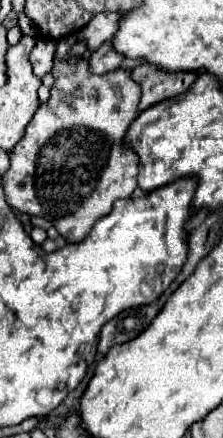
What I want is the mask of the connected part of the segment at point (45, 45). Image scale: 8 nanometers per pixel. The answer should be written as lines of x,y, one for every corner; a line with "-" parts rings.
37,38
37,44
33,46
33,52
29,56
33,72
41,78
47,72
51,72
51,64
53,64
53,54
55,54
55,44
49,40
41,40

